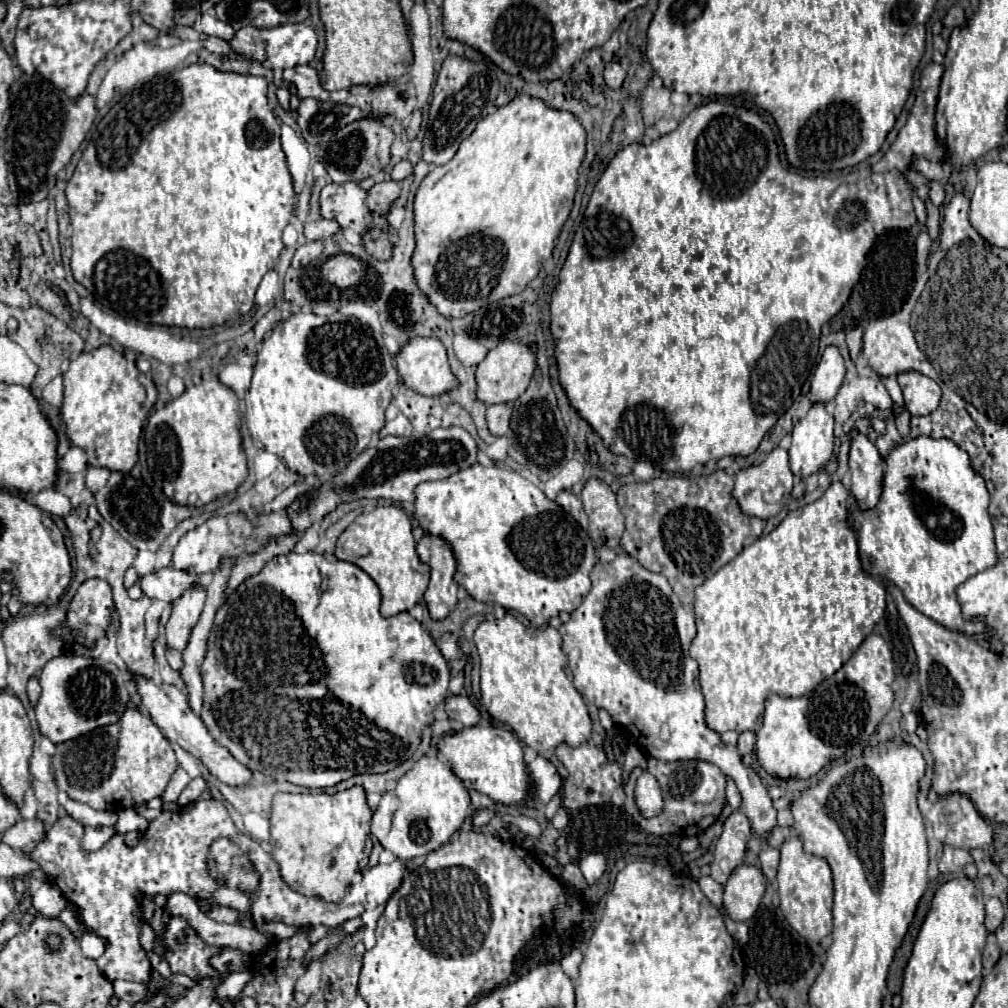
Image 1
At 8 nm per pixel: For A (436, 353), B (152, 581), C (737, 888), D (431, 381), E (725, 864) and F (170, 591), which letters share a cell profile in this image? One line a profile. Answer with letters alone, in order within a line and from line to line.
A D
B F
C
E

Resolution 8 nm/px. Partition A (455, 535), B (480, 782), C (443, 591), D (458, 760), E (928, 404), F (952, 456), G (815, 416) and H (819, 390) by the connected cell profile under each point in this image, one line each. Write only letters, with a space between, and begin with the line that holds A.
A
B D
C
E
F
G
H

